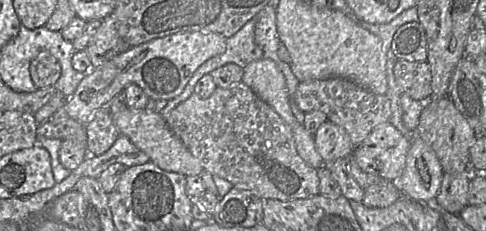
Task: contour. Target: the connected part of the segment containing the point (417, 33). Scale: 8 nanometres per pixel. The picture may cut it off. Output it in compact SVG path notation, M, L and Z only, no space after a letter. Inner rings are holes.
M413 21L399 27L392 38L389 52L397 60L426 61L428 44L423 26Z

